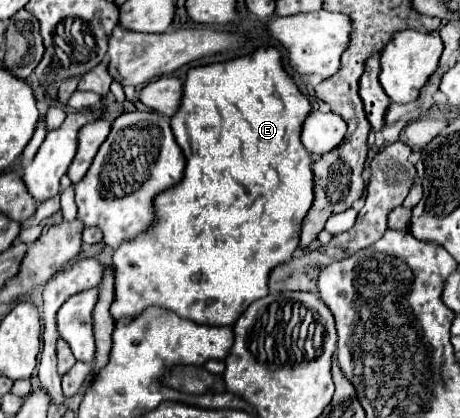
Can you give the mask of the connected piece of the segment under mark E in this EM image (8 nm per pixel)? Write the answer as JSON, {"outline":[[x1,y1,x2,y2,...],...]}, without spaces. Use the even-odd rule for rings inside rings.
{"outline":[[260,47,252,55,244,55,244,57,238,57,238,59,232,59,232,61,214,63,214,65,206,65,206,67,196,67,196,69,188,71,188,79,184,83,182,105,180,105,178,113,170,119,174,139,176,139,178,147,182,149,182,153,186,157,184,177,174,187,170,187,170,189,162,191,160,195,156,195,156,201,154,201,156,217,154,217,152,225,148,227,148,231,142,231,140,235,136,235,130,241,122,241,122,245,114,251,116,299,110,307,114,319,136,317,144,309,156,305,156,307,162,307,162,309,168,309,168,311,176,313,182,319,190,319,194,323,214,325,214,327,230,327,230,325,236,323,236,319,242,315,242,311,252,301,268,295,268,275,274,267,284,265,292,259,292,255,294,255,294,251,298,249,298,243,300,243,300,229,302,229,304,215,312,207,312,199,314,199,312,161,310,161,308,151,300,143,300,127,302,127,302,121,306,119,306,115,310,113,310,109,312,109,310,101,298,91,292,77,284,71,284,67,280,63,280,53,274,47]]}

